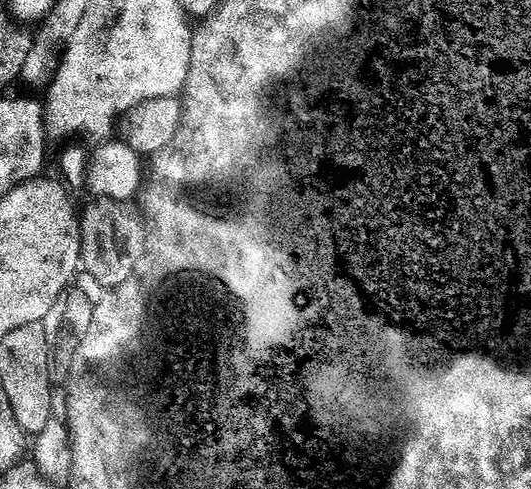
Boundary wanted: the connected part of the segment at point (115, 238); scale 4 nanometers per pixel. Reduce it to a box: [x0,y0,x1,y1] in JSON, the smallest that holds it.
[79,196,145,289]

